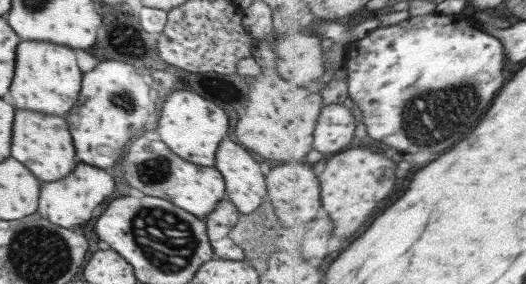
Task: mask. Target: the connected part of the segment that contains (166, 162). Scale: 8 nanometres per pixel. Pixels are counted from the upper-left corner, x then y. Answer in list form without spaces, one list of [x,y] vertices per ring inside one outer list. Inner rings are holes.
[[[143,136],[136,137],[134,142],[130,142],[126,154],[120,156],[118,163],[129,186],[140,190],[142,194],[170,201],[177,208],[186,210],[198,218],[205,218],[213,212],[225,193],[222,175],[216,167],[200,168],[194,163],[186,162],[164,146],[162,141],[148,140]]]

